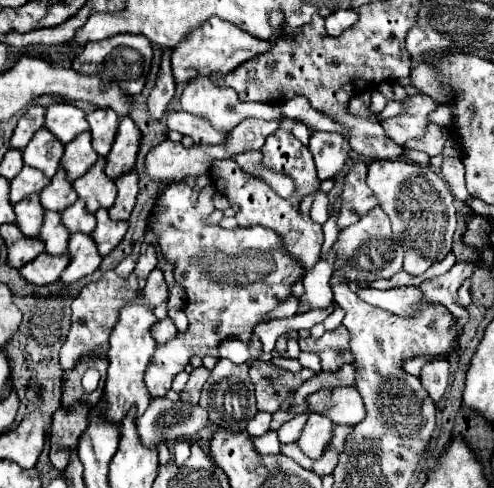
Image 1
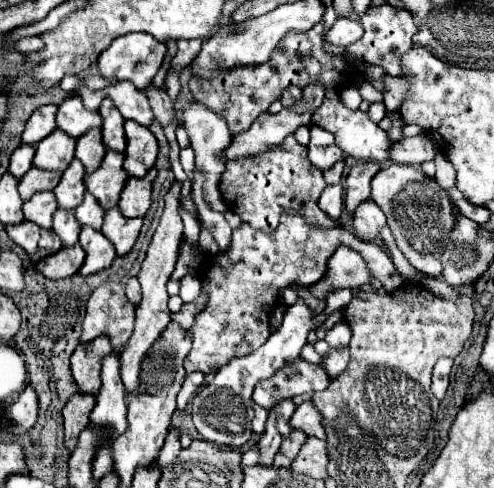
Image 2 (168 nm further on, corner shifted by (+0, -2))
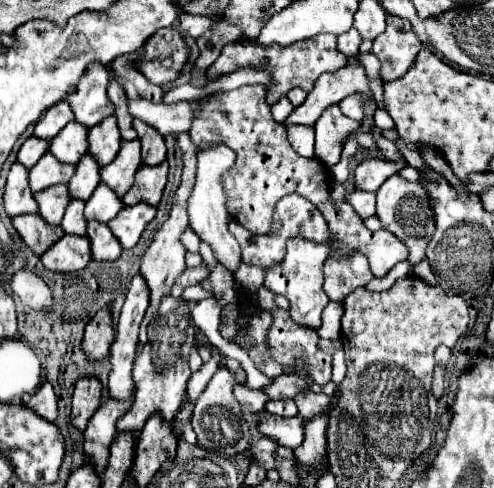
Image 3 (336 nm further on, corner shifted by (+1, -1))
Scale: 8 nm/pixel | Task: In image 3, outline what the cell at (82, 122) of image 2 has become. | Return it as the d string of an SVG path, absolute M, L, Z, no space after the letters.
M92 63L82 79L78 81L78 91L68 95L66 99L74 107L76 121L94 127L102 119L114 113L114 103L106 95L106 87L110 81L110 71L102 63Z

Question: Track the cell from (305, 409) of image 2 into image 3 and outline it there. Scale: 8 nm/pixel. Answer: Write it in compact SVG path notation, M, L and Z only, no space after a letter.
M262 411L258 431L264 437L274 439L278 445L296 449L302 443L302 421L304 419L300 417L278 417Z

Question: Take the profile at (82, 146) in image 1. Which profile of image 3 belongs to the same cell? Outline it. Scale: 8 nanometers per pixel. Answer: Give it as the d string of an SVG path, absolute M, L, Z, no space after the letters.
M114 115L106 117L102 123L90 127L88 143L90 143L90 155L96 155L100 165L108 165L114 161L116 153L120 151L120 131L116 125Z

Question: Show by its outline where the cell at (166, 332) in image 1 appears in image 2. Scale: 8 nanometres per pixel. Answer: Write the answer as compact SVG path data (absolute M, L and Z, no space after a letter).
M201 294L195 302L185 304L185 310L181 310L179 314L173 314L171 320L173 320L175 324L179 324L181 330L187 330L187 328L193 324L193 316L195 316L195 312L197 312L199 308L203 308L203 294Z

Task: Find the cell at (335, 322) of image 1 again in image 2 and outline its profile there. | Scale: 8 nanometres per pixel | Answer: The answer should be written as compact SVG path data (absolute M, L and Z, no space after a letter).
M345 320L337 322L333 328L327 330L327 336L325 336L325 342L331 346L331 348L341 348L345 344L349 344L349 338L351 338L351 328Z

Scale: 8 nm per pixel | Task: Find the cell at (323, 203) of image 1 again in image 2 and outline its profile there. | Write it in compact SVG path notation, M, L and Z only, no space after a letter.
M341 184L335 186L327 186L319 198L319 208L333 220L337 220L341 216L341 208L343 208L343 198L341 198Z

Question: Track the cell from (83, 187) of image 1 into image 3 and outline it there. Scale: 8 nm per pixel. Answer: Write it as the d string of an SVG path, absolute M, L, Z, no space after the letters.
M138 139L124 141L116 159L110 165L102 167L102 171L100 171L102 183L112 187L122 197L132 187L134 173L138 171L140 165L142 165L142 161L140 161L140 141Z

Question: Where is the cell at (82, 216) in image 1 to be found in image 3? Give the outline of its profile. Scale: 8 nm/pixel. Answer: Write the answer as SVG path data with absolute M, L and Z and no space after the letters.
M100 183L94 191L94 195L86 201L86 209L84 215L88 221L96 219L100 223L108 223L110 219L114 219L126 205L122 203L122 199L106 185Z

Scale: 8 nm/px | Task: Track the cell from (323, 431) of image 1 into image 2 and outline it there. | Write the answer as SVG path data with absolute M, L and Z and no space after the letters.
M293 430L289 438L283 438L281 452L283 452L287 458L295 460L295 456L299 454L301 446L305 444L305 440L307 440L307 434L305 434L305 432L301 432L301 430Z

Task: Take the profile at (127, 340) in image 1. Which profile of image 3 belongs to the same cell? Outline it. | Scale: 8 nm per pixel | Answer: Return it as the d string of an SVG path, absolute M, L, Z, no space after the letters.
M180 133L180 135L178 135L178 145L180 145L180 149L182 149L182 153L184 153L182 183L180 183L180 187L178 187L178 191L176 191L176 195L174 195L174 203L172 203L170 217L168 217L168 221L158 229L158 233L154 235L154 241L152 241L150 247L146 249L146 253L144 253L144 257L142 257L142 267L140 267L140 273L144 275L144 279L146 279L148 287L150 287L150 307L148 307L146 319L142 321L142 327L140 327L140 341L142 341L142 345L144 345L144 341L146 341L146 327L148 327L148 323L154 319L154 315L156 315L160 303L162 303L162 297L164 297L166 293L170 293L170 289L172 289L176 277L186 269L186 265L184 265L184 253L186 253L186 249L184 249L184 245L180 243L180 235L182 235L182 231L188 227L186 203L188 203L188 197L190 197L192 189L194 189L194 179L196 179L196 153L198 153L198 147L192 143L192 139L190 139L188 133Z

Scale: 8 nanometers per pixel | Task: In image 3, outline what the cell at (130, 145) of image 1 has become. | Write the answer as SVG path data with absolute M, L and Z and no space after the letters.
M134 119L134 129L138 131L138 139L142 141L142 163L144 165L160 165L166 159L166 143L164 137L150 125Z

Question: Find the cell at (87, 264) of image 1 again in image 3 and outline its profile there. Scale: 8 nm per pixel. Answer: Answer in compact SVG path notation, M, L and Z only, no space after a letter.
M90 221L88 223L88 237L92 243L92 259L94 261L116 261L120 253L124 251L118 239L110 233L110 227L106 223Z

